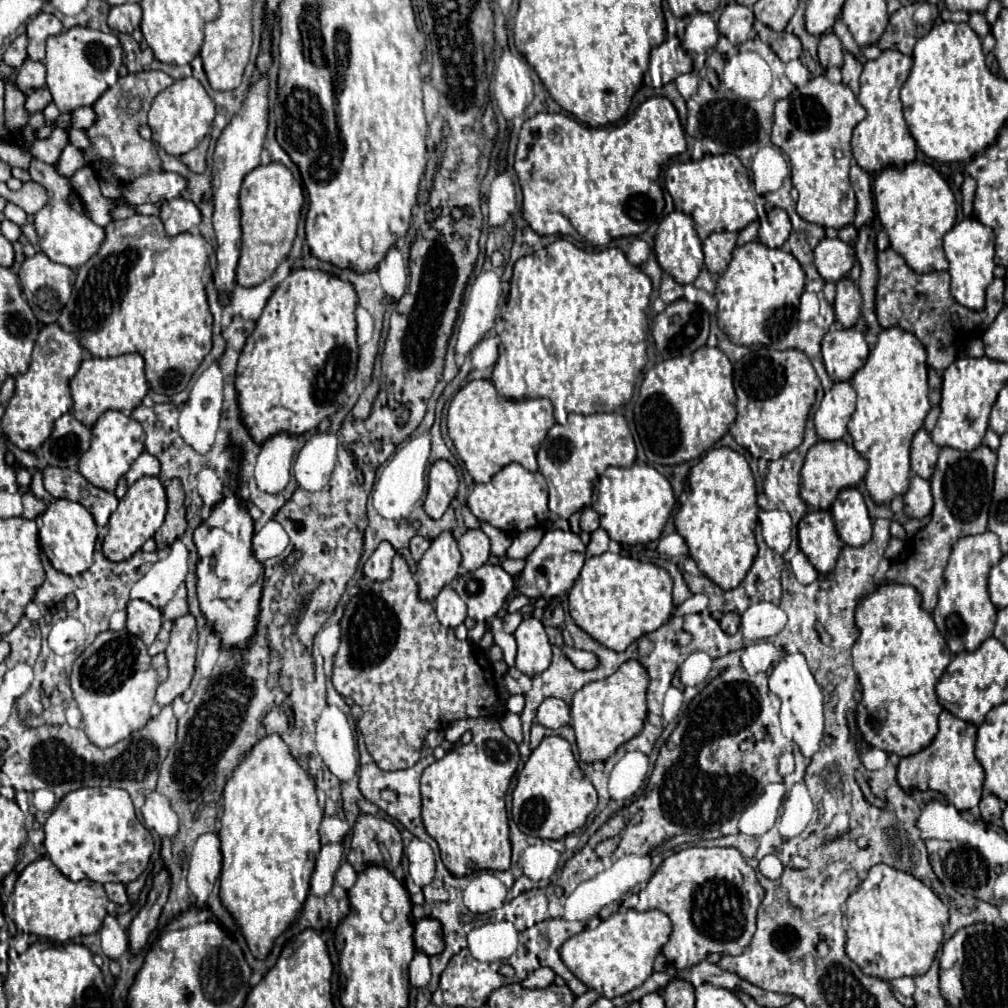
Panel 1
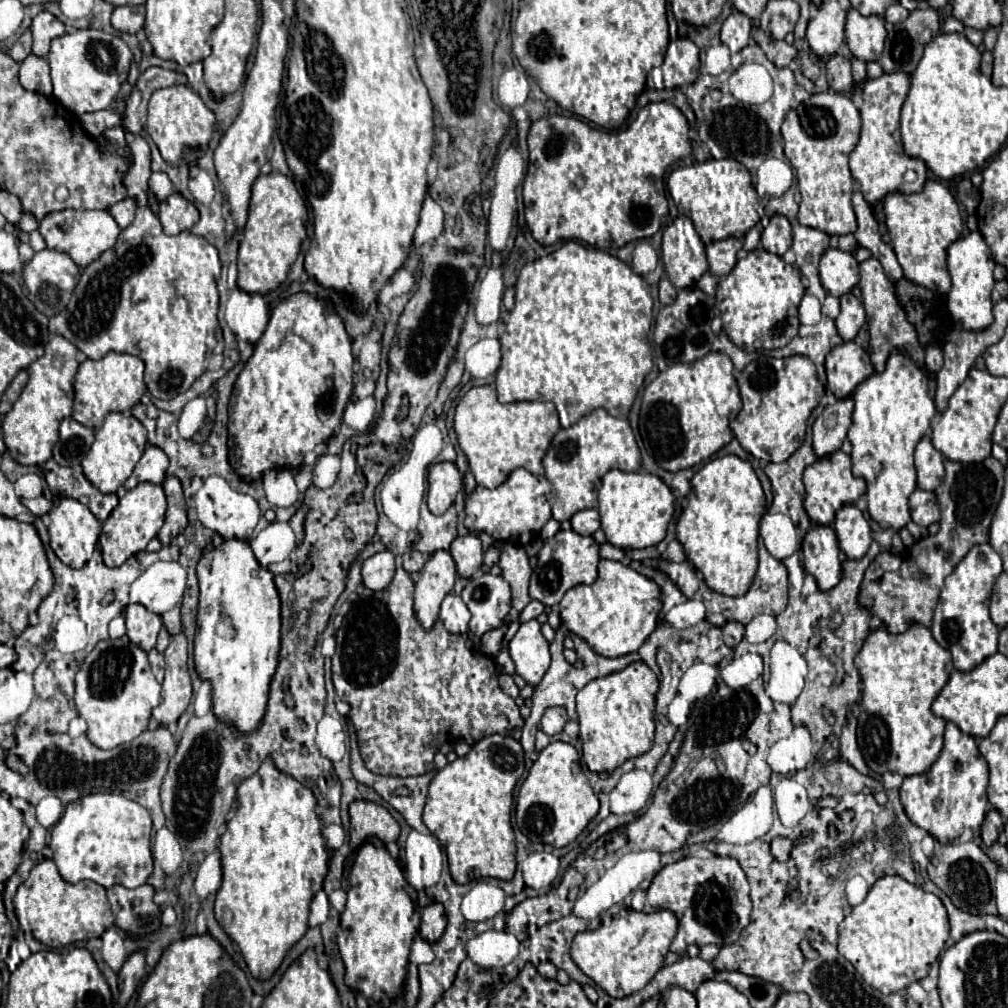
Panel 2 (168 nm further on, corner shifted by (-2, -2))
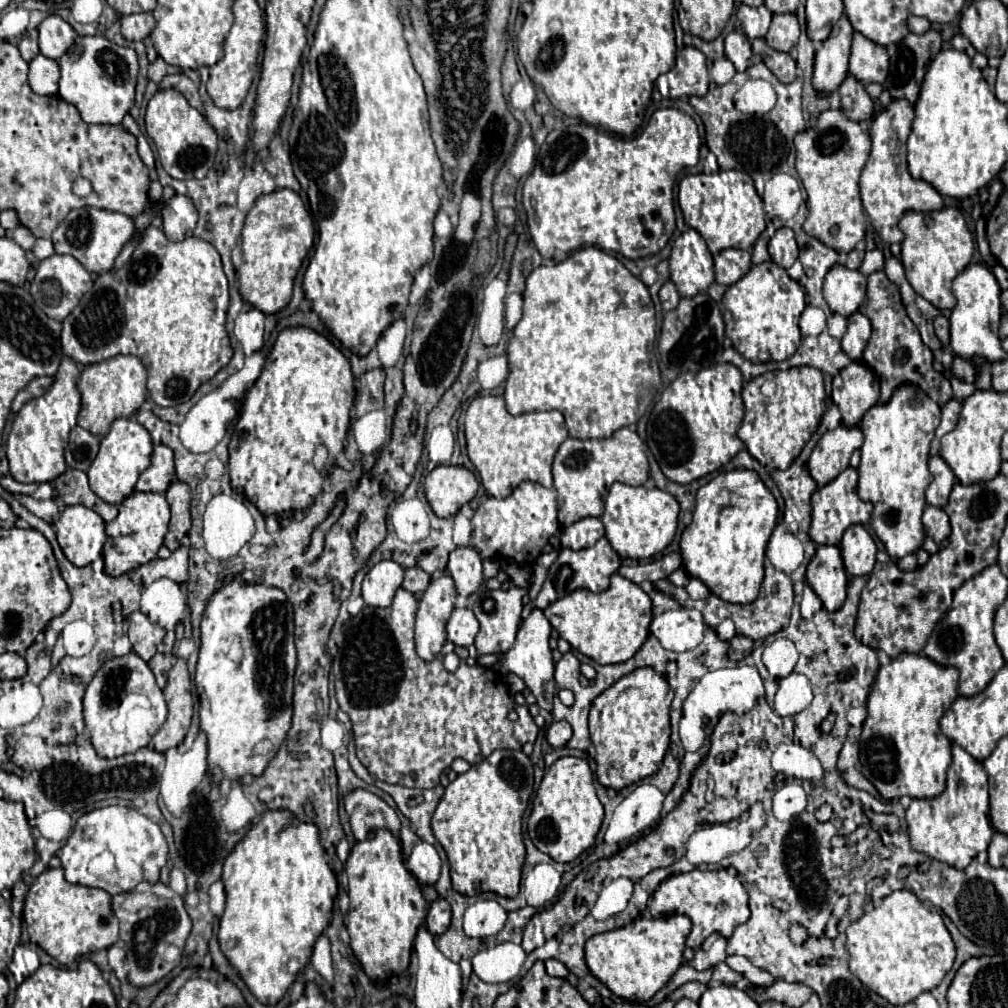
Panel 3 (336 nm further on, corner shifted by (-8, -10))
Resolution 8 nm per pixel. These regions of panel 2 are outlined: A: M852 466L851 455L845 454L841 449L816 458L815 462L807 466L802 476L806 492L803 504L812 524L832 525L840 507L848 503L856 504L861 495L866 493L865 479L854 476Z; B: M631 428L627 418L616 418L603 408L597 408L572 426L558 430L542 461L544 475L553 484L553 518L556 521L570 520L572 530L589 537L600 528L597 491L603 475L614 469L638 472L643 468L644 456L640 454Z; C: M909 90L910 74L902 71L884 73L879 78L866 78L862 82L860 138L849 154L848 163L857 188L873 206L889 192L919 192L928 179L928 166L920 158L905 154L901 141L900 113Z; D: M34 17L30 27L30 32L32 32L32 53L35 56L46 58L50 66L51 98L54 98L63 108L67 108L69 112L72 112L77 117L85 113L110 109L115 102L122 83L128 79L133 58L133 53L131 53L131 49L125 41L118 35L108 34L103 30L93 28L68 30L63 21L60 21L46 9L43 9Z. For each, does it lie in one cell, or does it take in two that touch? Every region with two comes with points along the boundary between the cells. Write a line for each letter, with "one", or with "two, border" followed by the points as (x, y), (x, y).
A: one
B: two, border (596, 508), (593, 506), (580, 509), (570, 519)
C: one
D: two, border (67, 29), (65, 33), (55, 37), (50, 42), (46, 57)

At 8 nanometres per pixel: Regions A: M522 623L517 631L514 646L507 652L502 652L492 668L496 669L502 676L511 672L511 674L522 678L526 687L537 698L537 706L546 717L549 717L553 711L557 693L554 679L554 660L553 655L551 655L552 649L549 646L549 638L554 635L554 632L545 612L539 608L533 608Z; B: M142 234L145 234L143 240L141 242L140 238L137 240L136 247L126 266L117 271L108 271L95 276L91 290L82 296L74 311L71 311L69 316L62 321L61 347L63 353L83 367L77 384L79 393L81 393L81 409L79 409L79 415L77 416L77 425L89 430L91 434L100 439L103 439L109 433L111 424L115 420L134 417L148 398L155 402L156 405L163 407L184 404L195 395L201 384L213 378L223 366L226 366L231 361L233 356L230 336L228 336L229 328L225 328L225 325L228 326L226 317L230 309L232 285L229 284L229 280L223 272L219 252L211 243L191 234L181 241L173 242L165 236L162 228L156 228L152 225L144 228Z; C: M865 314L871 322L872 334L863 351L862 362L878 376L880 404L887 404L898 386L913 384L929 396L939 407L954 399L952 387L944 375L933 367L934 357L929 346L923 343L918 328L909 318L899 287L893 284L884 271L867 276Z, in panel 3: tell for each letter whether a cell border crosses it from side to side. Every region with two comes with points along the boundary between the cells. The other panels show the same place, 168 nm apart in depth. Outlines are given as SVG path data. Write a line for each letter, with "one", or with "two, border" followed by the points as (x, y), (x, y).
A: one
B: two, border (83, 367), (115, 354), (134, 355), (147, 372), (145, 387), (149, 397)
C: one

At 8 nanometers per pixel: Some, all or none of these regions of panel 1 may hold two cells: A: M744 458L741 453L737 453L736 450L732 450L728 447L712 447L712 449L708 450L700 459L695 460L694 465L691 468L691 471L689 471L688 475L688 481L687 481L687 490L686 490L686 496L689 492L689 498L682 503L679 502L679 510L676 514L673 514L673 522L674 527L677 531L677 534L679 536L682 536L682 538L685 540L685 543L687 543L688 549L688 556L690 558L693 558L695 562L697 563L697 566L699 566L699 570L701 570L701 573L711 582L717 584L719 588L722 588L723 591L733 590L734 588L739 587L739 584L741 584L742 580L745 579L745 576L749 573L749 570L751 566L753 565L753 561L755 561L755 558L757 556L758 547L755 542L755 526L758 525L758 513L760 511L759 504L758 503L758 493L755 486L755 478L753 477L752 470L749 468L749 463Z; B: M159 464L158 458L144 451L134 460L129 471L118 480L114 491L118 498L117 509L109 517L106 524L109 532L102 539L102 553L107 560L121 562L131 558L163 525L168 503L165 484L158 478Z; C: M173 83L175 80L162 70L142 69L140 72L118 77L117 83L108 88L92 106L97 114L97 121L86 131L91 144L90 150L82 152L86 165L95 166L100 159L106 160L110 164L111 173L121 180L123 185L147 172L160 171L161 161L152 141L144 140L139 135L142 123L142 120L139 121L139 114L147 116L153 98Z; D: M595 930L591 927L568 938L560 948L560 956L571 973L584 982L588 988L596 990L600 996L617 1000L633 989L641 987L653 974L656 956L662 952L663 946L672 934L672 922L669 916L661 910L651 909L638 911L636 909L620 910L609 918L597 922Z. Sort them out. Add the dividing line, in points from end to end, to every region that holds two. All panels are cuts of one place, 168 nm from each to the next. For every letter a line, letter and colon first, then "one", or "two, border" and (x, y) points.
A: one
B: two, border (157, 477), (155, 475), (140, 477), (118, 499)
C: one
D: one

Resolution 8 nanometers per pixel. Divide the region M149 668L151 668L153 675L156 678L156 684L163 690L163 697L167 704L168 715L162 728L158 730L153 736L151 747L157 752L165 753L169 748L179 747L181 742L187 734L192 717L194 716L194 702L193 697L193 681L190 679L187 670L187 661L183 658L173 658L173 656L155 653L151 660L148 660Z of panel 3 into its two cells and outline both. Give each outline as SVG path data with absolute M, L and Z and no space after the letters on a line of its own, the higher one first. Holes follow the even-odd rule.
M155 653L151 660L148 660L149 668L151 668L153 675L156 678L156 684L160 689L164 689L167 685L169 671L174 666L175 658L170 655Z
M183 657L175 658L167 685L162 689L168 715L152 739L151 747L157 752L165 753L169 748L179 747L190 728L196 699L193 697L193 681L187 665Z

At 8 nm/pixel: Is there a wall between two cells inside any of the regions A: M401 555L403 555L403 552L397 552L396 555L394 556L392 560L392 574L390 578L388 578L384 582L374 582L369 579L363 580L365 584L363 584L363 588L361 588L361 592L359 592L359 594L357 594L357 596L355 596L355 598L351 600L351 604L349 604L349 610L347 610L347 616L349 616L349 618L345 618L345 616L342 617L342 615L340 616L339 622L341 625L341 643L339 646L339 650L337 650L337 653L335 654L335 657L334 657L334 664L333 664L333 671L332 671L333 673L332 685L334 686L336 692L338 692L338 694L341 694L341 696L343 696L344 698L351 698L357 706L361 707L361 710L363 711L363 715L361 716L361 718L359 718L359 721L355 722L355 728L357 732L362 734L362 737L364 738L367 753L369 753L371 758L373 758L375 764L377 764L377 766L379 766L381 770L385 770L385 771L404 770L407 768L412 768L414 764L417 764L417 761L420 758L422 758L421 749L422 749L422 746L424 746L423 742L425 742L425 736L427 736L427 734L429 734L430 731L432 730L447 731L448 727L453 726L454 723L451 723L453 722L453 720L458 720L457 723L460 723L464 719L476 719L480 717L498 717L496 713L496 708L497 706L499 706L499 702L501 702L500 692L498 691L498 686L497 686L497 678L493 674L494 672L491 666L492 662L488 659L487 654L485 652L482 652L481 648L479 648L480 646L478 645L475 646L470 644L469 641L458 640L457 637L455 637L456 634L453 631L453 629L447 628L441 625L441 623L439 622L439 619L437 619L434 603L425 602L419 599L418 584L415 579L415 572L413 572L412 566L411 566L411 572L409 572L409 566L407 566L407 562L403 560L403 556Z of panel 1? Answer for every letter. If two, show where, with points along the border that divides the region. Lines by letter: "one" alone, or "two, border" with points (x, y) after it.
A: one

